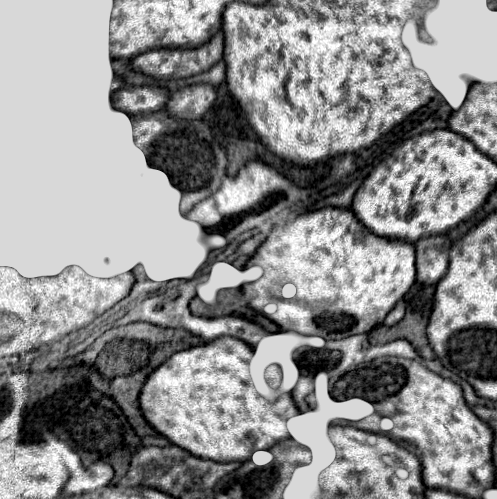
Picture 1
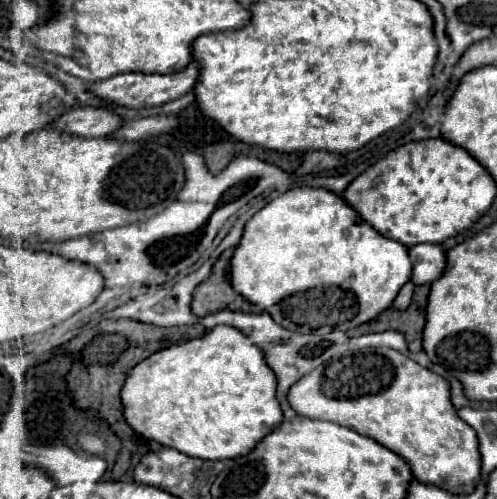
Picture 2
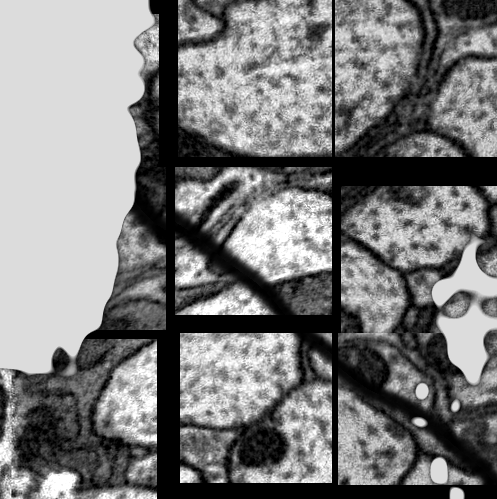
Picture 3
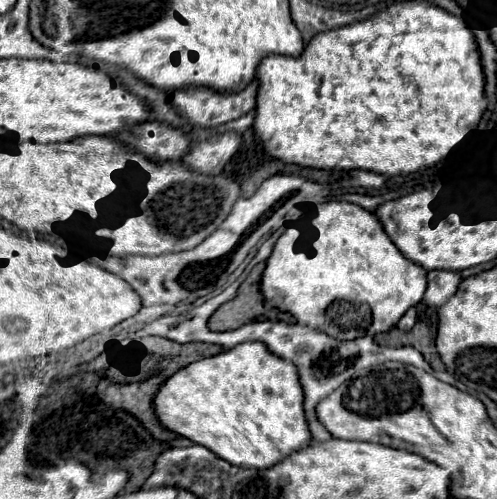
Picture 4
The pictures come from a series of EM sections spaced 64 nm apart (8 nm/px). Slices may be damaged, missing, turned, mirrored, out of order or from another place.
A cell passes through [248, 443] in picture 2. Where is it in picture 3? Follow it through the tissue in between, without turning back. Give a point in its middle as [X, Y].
[223, 361]

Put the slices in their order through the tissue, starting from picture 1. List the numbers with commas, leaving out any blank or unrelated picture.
1, 4, 2, 3

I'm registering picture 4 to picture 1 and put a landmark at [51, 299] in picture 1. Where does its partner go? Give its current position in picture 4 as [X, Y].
[66, 303]

